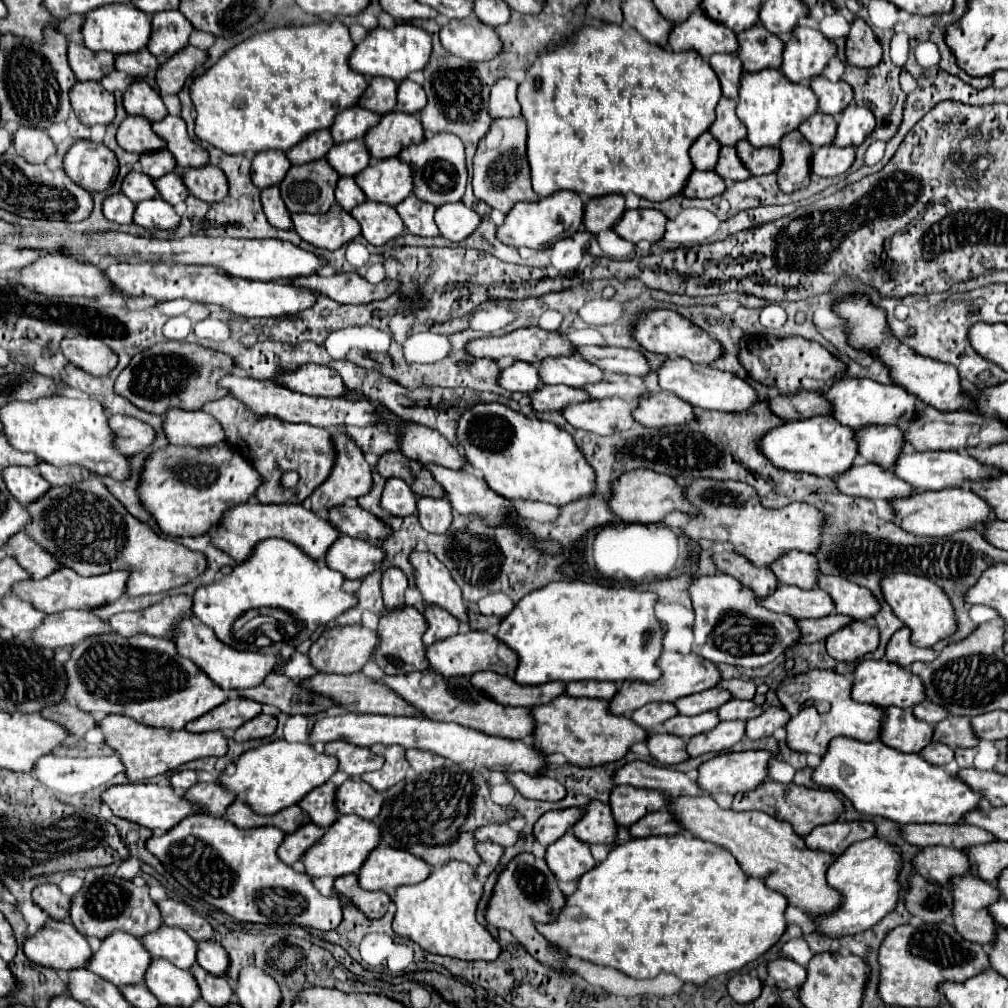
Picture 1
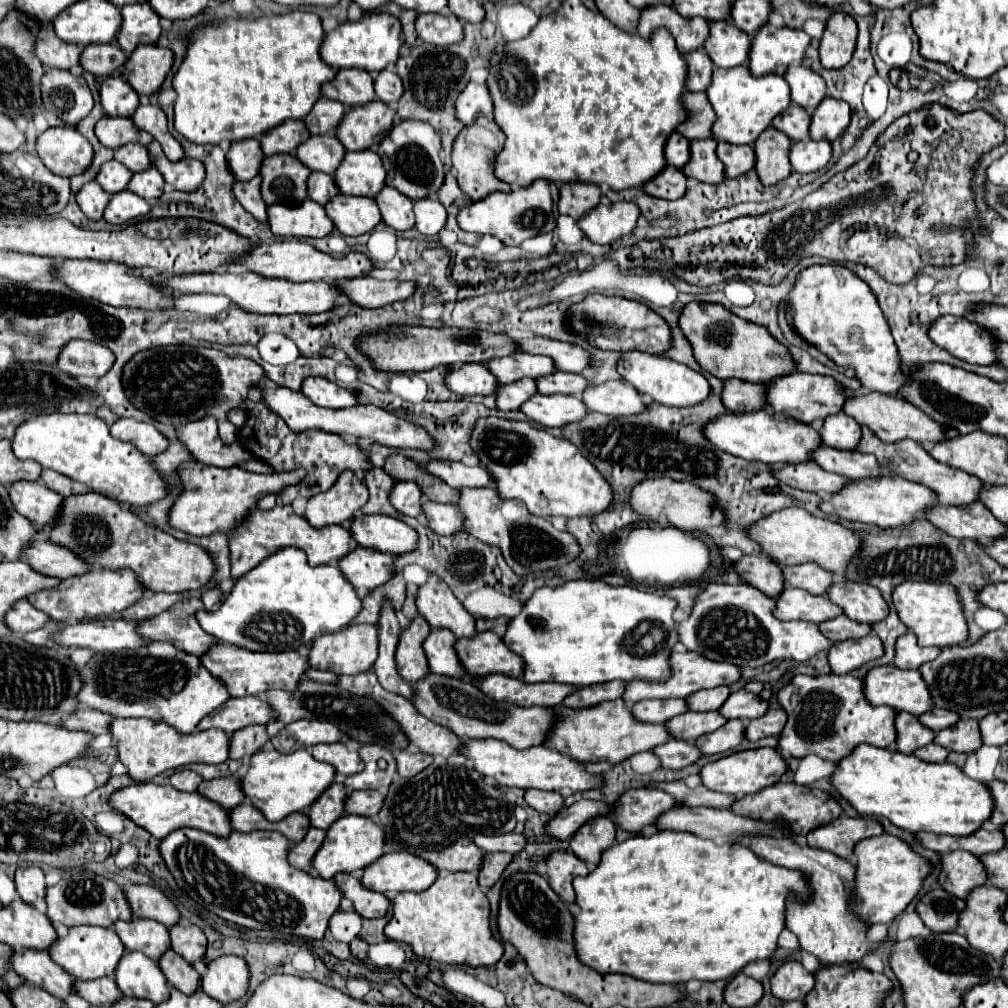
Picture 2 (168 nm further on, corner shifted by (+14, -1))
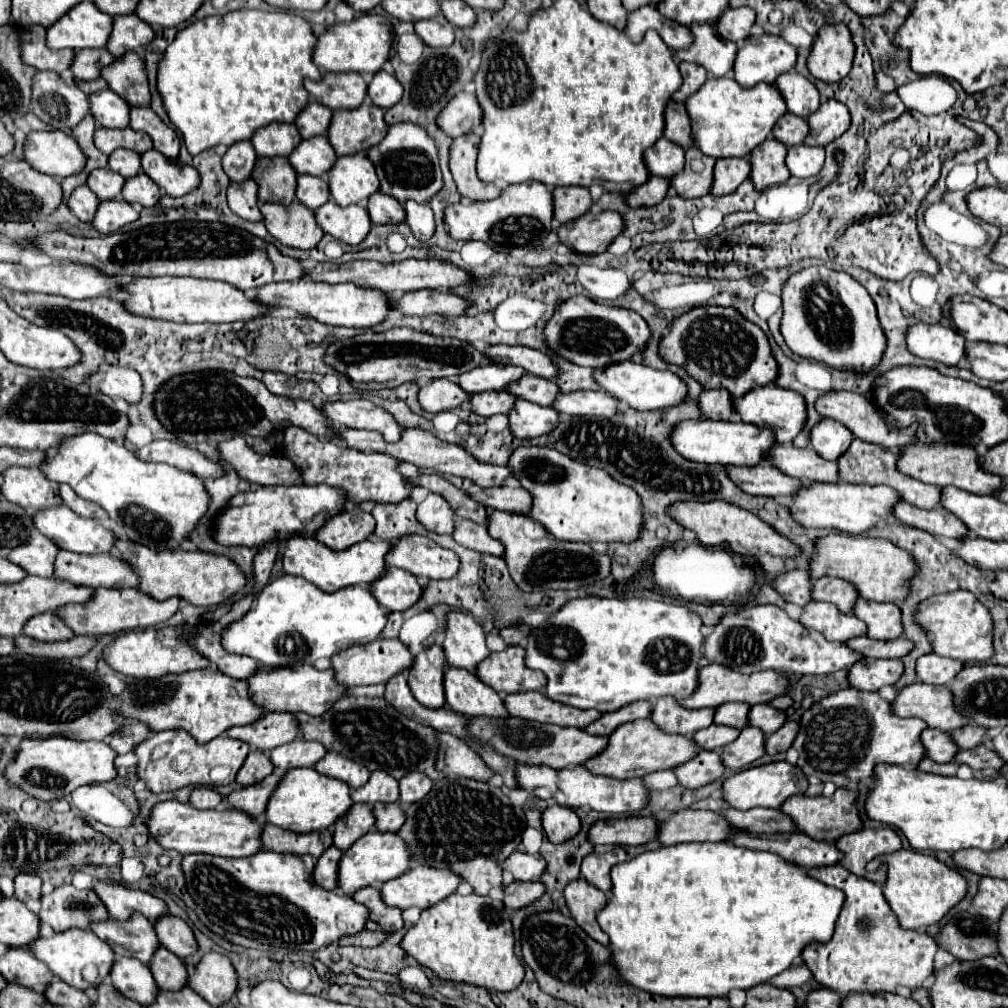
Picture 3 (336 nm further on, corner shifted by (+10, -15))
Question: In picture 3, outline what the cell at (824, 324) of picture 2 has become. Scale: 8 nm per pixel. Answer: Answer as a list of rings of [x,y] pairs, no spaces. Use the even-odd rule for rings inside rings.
[[[828,267],[804,269],[800,273],[794,273],[784,283],[782,303],[784,303],[784,315],[782,315],[780,331],[782,331],[786,345],[792,349],[792,353],[806,357],[806,359],[814,359],[818,363],[824,363],[824,365],[840,369],[840,371],[850,369],[858,375],[864,375],[880,365],[884,347],[886,347],[884,331],[878,323],[874,301],[870,299],[868,291],[852,275],[848,275],[844,271],[834,271]]]

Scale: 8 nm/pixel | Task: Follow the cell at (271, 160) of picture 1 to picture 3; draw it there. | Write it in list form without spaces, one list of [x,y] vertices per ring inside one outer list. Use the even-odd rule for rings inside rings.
[[[240,141],[232,145],[226,155],[222,157],[222,165],[230,181],[242,183],[244,179],[250,179],[254,165],[256,165],[256,151],[250,141]]]

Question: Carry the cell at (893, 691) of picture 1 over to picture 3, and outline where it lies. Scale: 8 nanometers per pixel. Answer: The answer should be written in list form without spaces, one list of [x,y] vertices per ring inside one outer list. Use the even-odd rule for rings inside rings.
[[[906,685],[898,691],[896,699],[890,701],[890,707],[898,717],[920,717],[928,727],[940,731],[954,731],[968,723],[968,719],[954,709],[952,693],[946,685]]]

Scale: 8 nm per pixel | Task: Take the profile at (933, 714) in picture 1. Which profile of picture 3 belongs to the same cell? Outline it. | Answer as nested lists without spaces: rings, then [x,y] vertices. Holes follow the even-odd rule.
[[[966,725],[966,727],[956,729],[950,735],[952,735],[952,739],[956,739],[956,745],[960,749],[972,749],[972,747],[980,745],[980,739],[984,735],[984,729],[978,727],[978,725]]]

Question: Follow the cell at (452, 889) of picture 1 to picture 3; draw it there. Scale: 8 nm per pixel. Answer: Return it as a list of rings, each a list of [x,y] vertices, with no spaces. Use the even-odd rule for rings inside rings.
[[[452,893],[440,903],[428,907],[422,911],[418,923],[410,927],[400,941],[400,947],[414,957],[422,967],[432,969],[440,979],[444,981],[454,981],[454,983],[472,983],[478,987],[484,987],[488,991],[512,991],[516,989],[522,979],[524,979],[524,967],[514,955],[514,935],[512,935],[512,925],[508,919],[508,913],[502,905],[502,901],[492,899],[492,897],[480,897],[480,895],[458,895]]]

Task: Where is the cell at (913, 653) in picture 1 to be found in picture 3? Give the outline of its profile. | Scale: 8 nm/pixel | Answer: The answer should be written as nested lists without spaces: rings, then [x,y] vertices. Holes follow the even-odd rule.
[[[928,653],[928,655],[922,655],[916,661],[916,677],[922,683],[946,685],[946,683],[950,683],[958,675],[958,671],[962,667],[964,667],[962,661]]]

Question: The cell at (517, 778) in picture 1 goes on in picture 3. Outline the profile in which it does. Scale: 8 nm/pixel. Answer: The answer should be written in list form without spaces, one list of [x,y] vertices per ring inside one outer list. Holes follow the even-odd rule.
[[[552,805],[542,811],[542,827],[552,843],[562,843],[580,831],[580,819],[572,809]]]

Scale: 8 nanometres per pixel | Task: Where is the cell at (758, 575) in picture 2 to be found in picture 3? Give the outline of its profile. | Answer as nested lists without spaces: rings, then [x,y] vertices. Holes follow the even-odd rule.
[[[800,569],[800,571],[788,571],[778,575],[772,581],[772,587],[788,601],[794,605],[806,605],[812,601],[810,597],[810,589],[812,589],[812,579],[808,575],[808,571]]]

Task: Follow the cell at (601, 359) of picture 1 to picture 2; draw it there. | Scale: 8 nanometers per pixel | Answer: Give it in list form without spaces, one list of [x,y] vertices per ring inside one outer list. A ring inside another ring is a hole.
[[[546,337],[520,339],[516,343],[518,343],[518,349],[524,351],[524,353],[534,353],[534,355],[550,357],[558,371],[582,373],[584,369],[590,367],[588,353],[582,347],[572,345],[572,343],[562,343],[562,341],[546,339]]]

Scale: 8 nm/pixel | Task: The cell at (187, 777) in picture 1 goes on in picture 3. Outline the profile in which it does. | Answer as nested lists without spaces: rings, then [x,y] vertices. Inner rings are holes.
[[[196,787],[190,793],[190,805],[194,805],[196,809],[216,809],[220,801],[222,797],[210,787]]]

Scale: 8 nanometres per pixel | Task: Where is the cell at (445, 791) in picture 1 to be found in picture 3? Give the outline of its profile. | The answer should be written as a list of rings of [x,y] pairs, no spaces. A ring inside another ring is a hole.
[[[464,777],[436,779],[432,791],[420,803],[404,807],[404,815],[406,821],[398,835],[408,843],[412,865],[450,869],[470,883],[476,895],[488,895],[492,887],[502,885],[498,861],[518,849],[526,827],[522,809],[518,811],[500,787]]]

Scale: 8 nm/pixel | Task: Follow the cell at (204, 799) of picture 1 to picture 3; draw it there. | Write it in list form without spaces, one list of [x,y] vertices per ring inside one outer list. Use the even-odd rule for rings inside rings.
[[[272,773],[268,775],[266,779],[262,779],[260,783],[254,783],[254,785],[248,785],[248,787],[242,787],[238,791],[232,791],[224,801],[232,807],[232,809],[238,809],[238,811],[244,811],[252,817],[260,817],[266,809],[266,803],[268,803],[268,795],[274,791],[276,783],[280,781],[280,773]]]

